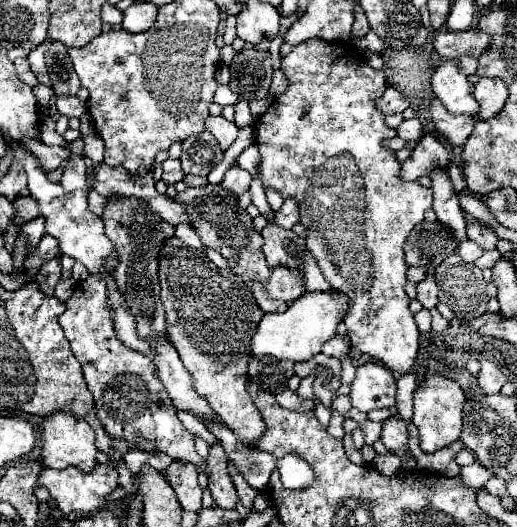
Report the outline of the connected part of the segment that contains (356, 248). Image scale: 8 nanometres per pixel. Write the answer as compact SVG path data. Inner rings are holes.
M308 39L308 41L300 43L300 45L296 45L286 57L282 57L282 71L284 71L284 75L286 75L286 79L288 79L288 87L286 87L286 91L284 91L280 97L276 97L276 99L272 101L272 105L268 107L268 111L266 111L262 117L256 119L256 147L258 147L258 151L260 151L258 177L260 177L264 189L274 189L274 191L278 191L278 193L282 195L282 199L288 199L288 197L296 199L298 209L300 209L300 219L302 219L302 223L308 227L308 239L306 239L308 251L316 257L316 263L318 263L322 275L326 277L326 281L328 281L334 289L346 293L346 295L350 297L350 301L352 301L350 313L344 317L344 323L346 323L346 327L348 327L350 343L352 343L354 347L358 347L362 353L368 353L370 357L378 359L388 371L398 373L398 375L406 375L406 373L412 369L412 365L414 365L414 361L416 361L416 355L418 355L418 335L420 335L420 331L418 331L418 327L416 327L416 321L414 321L412 311L408 309L410 299L408 299L408 295L406 295L406 291L404 291L406 269L408 269L408 265L404 263L404 249L402 249L402 247L404 247L406 237L408 237L410 231L414 229L414 225L418 225L420 221L424 221L424 213L432 207L432 189L426 189L426 187L418 185L416 181L400 181L400 177L398 177L400 163L396 161L394 151L390 151L390 149L386 149L386 147L382 145L382 141L396 137L396 131L390 129L390 127L386 127L384 115L376 109L376 99L378 99L378 97L384 93L384 89L386 89L386 77L384 77L382 71L372 69L372 67L364 61L362 51L351 48L355 47L349 44L328 43L328 41L324 41L324 39Z

